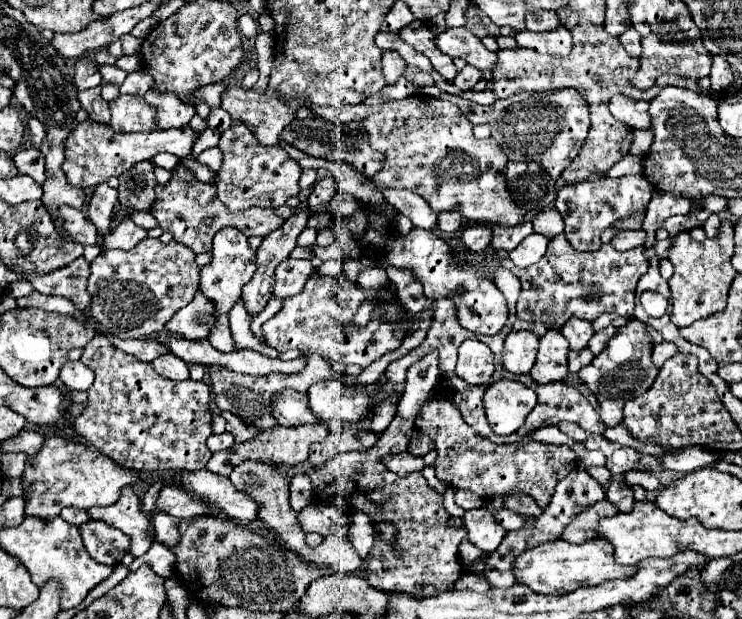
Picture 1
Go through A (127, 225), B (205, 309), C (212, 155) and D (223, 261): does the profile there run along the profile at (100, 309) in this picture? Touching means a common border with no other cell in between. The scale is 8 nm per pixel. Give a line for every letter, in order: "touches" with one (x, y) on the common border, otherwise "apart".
A: touches (125, 249)
B: touches (180, 309)
C: apart
D: touches (199, 278)

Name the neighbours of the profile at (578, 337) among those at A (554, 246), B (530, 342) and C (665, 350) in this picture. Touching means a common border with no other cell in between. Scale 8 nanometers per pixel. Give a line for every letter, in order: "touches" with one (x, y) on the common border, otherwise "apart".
A: touches (576, 317)
B: apart
C: apart

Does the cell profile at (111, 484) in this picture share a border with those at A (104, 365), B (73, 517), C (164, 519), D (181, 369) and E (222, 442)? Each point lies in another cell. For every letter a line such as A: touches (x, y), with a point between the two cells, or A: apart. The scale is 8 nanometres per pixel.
A: touches (108, 456)
B: touches (73, 508)
C: apart
D: apart
E: apart

